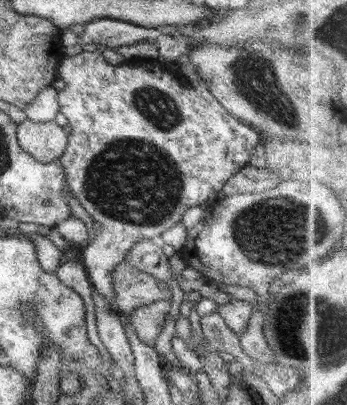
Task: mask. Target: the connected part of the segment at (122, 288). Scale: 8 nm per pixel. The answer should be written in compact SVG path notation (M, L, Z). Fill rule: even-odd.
M121 261L112 275L114 307L123 314L131 314L142 305L156 301L171 301L167 282L135 269L128 261Z

